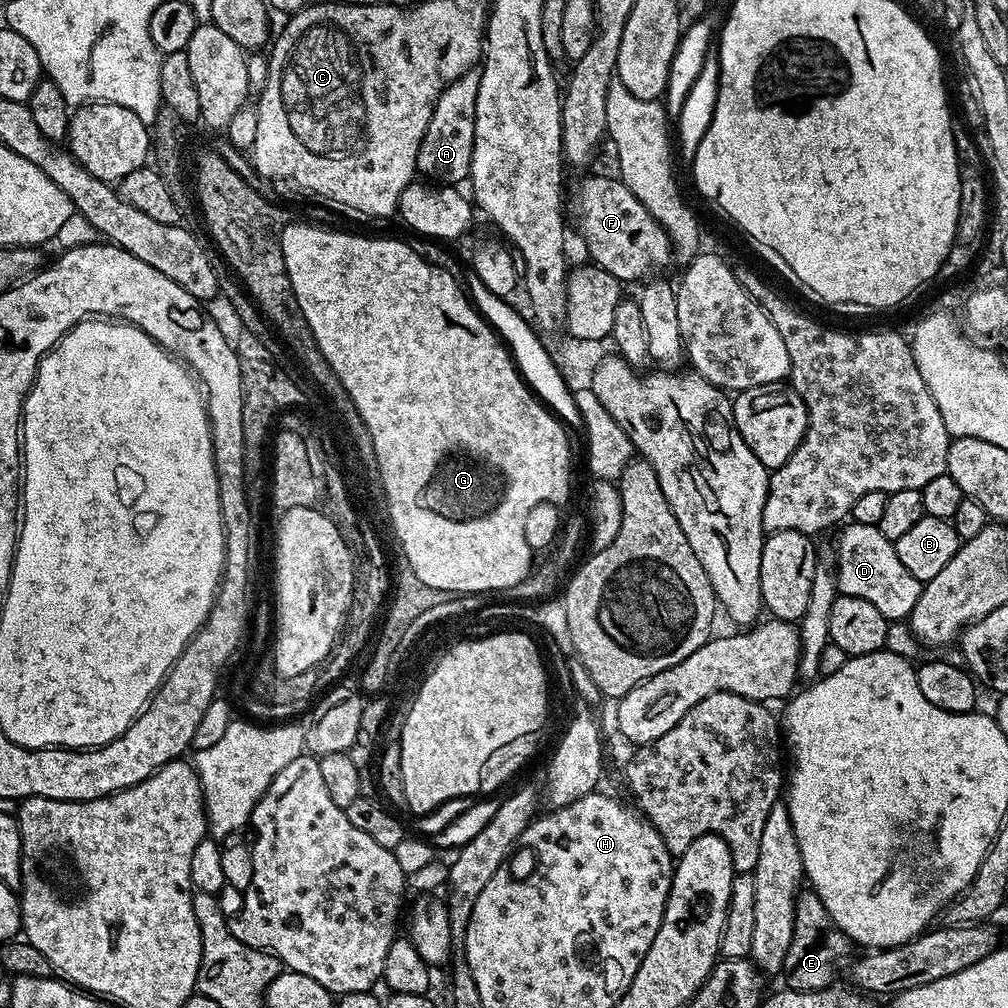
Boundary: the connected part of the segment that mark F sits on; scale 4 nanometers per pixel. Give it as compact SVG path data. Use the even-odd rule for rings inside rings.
M584 176L576 188L576 209L570 216L576 219L576 228L584 239L584 248L593 265L618 278L621 282L651 277L659 268L673 263L672 243L666 230L634 198L624 181L612 176Z

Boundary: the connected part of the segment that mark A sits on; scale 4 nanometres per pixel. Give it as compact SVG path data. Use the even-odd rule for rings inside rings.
M479 71L462 74L453 84L447 84L432 108L430 126L416 155L416 170L421 177L437 185L463 185L469 179L474 154L474 118L478 106Z

